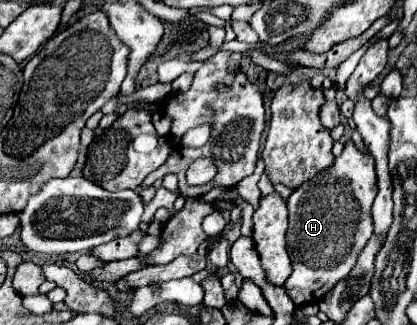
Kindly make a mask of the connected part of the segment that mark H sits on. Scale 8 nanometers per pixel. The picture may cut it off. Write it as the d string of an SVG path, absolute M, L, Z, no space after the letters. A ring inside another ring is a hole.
M353 140L345 142L345 150L335 158L333 166L313 176L309 182L301 184L293 190L287 200L289 206L289 232L287 232L287 248L293 262L293 272L285 282L289 288L289 296L293 296L295 304L313 304L325 296L339 280L349 276L353 266L357 264L357 256L373 234L373 216L371 204L377 194L377 176L375 176L375 158L369 152L363 152L355 146Z

